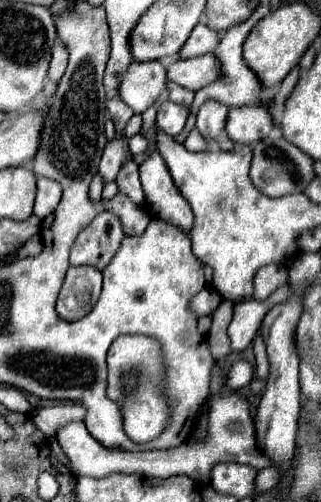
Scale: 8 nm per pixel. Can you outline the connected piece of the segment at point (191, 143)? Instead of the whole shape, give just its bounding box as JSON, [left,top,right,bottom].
[185,128,209,152]

